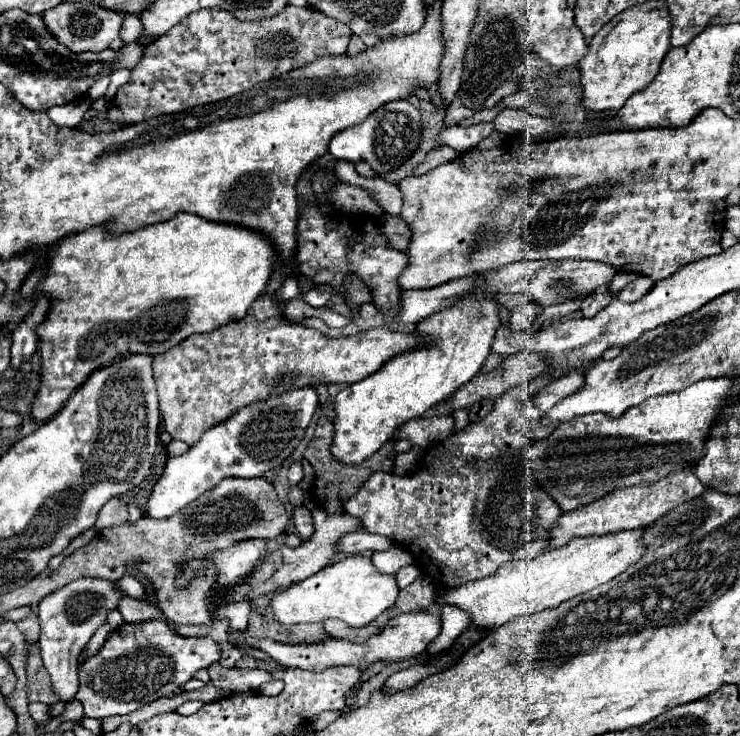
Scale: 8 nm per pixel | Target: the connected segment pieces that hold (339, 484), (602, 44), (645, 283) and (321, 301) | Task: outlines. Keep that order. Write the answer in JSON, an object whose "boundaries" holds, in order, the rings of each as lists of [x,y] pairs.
{"boundaries":[[[[322,416],[318,420],[318,426],[316,426],[316,432],[314,432],[314,438],[310,440],[306,452],[304,452],[304,458],[314,466],[314,472],[316,472],[316,482],[314,482],[314,488],[310,490],[310,496],[314,496],[318,500],[318,504],[322,508],[326,508],[328,512],[344,512],[342,510],[342,502],[352,494],[352,492],[358,492],[360,484],[366,482],[370,478],[370,474],[382,470],[382,472],[390,472],[392,470],[392,464],[394,464],[394,442],[388,440],[378,452],[374,452],[370,458],[366,458],[364,462],[360,464],[344,464],[340,460],[334,460],[332,452],[330,452],[330,446],[332,446],[332,436],[334,436],[334,422],[326,416]]],[[[646,2],[638,8],[628,8],[610,20],[610,24],[590,40],[586,60],[578,64],[582,106],[588,110],[620,110],[634,92],[646,88],[658,74],[670,48],[670,24],[670,12],[662,2]]],[[[640,276],[640,278],[636,278],[634,282],[630,282],[630,284],[618,294],[618,300],[622,300],[622,302],[634,302],[634,300],[642,298],[642,296],[652,288],[652,284],[654,284],[652,278]]],[[[318,285],[303,294],[302,299],[312,307],[319,308],[326,306],[332,294],[332,288],[329,285]]]]}

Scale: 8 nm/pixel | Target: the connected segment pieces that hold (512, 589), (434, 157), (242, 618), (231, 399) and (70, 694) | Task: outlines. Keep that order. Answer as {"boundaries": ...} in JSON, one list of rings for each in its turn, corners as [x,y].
{"boundaries":[[[[646,528],[610,532],[602,536],[578,536],[554,552],[542,552],[532,560],[506,562],[488,578],[450,588],[444,592],[442,602],[460,606],[470,614],[476,626],[484,628],[502,626],[512,618],[556,608],[564,600],[614,580],[626,568],[636,564],[648,550],[644,544],[644,534]]],[[[440,146],[440,148],[432,150],[432,152],[426,156],[426,160],[416,168],[414,174],[424,174],[424,172],[428,172],[428,170],[440,166],[440,164],[448,164],[448,162],[452,162],[452,160],[456,160],[456,158],[458,158],[458,152],[456,152],[454,148],[450,148],[450,146]]],[[[246,598],[242,602],[226,602],[222,606],[214,606],[212,608],[212,618],[214,620],[228,620],[230,628],[228,634],[238,634],[238,632],[246,632],[248,626],[248,614],[250,614],[252,602]]],[[[266,294],[252,304],[252,308],[242,320],[222,324],[214,332],[188,336],[186,340],[182,340],[182,344],[176,344],[168,352],[154,356],[152,368],[160,398],[160,412],[164,420],[164,430],[172,438],[192,446],[200,440],[200,436],[208,428],[222,424],[234,412],[238,412],[244,406],[256,404],[258,400],[268,400],[272,396],[298,388],[314,388],[318,384],[332,384],[332,382],[352,384],[356,380],[364,380],[392,356],[422,342],[412,332],[404,334],[390,328],[370,328],[348,338],[328,338],[320,330],[306,326],[302,320],[288,320],[282,312],[286,302],[274,298],[276,298],[274,294],[270,296]]],[[[78,578],[60,588],[58,592],[46,596],[46,600],[38,604],[38,618],[42,628],[38,644],[42,650],[44,666],[52,676],[52,692],[60,698],[60,702],[68,704],[74,700],[78,692],[78,656],[86,642],[94,636],[94,632],[106,622],[108,610],[118,608],[120,598],[122,590],[116,582],[108,582],[104,578]]]]}

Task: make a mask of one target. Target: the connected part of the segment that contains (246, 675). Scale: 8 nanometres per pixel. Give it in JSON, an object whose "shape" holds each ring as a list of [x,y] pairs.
{"shape":[[[214,662],[210,668],[210,682],[224,694],[242,694],[242,692],[258,692],[264,682],[270,682],[274,676],[266,670],[254,668],[254,670],[242,670],[242,668],[222,668],[218,662]]]}

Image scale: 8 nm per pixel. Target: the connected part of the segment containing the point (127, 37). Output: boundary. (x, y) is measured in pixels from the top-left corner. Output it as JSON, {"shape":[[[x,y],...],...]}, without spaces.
{"shape":[[[124,16],[126,24],[122,26],[122,42],[128,44],[128,42],[134,42],[142,32],[144,32],[144,26],[140,22],[140,18],[136,16]]]}

